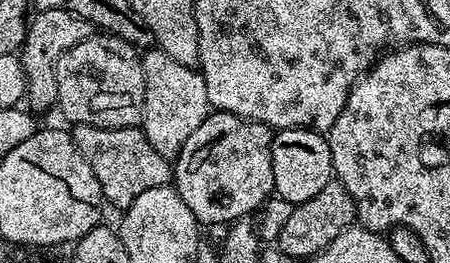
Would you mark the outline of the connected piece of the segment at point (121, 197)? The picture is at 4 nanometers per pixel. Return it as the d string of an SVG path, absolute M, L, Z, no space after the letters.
M76 124L70 134L85 162L89 162L89 170L93 170L93 178L97 178L103 199L110 207L112 204L118 210L125 210L140 194L145 194L145 190L172 183L172 161L149 146L149 138L145 138L142 127L94 128L88 124Z

